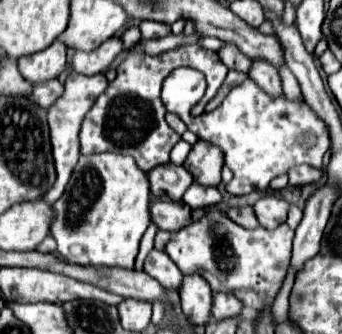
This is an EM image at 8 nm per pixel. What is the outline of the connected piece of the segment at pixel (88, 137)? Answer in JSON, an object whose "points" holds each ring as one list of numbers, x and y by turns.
{"points":[[192,44,192,46,168,50,160,56,130,54,118,66,118,76,108,84,108,88,98,96,92,110,84,116,82,130,80,130,82,154,90,156,94,152,120,152,124,156,132,156,136,164,142,168,142,172,150,172,154,166,160,164,168,164,170,150,180,140,180,136,164,120,166,108,160,100,160,90,164,78,178,66,190,66,202,70,208,88,203,98,192,108,191,114,199,116,204,113,206,104,216,96,216,92,220,90,228,74,228,68,220,62,216,52]]}

